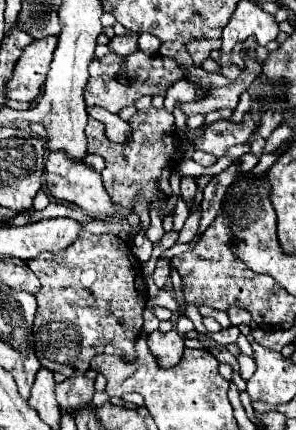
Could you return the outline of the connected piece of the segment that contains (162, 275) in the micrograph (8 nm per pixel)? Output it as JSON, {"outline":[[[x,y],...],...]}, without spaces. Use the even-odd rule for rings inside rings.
{"outline":[[[197,234],[188,244],[175,244],[157,259],[156,269],[152,274],[152,278],[159,289],[164,289],[163,287],[167,285],[170,277],[170,262],[173,256],[192,249],[200,237],[201,235]]]}

